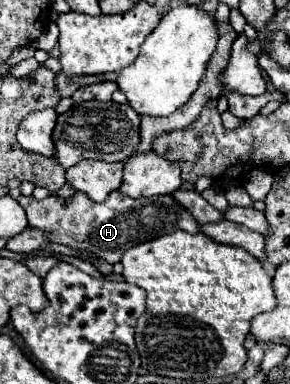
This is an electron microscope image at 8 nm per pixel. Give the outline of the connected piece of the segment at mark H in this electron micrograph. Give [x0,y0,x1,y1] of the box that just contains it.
[17,190,201,264]

